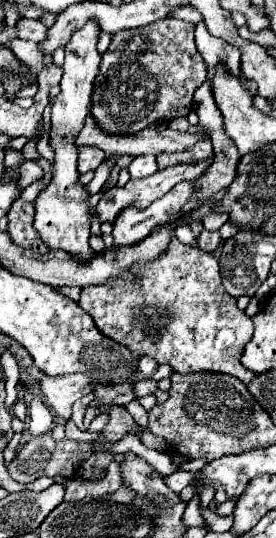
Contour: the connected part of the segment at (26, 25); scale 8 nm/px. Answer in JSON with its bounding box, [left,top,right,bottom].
[18,19,46,41]

